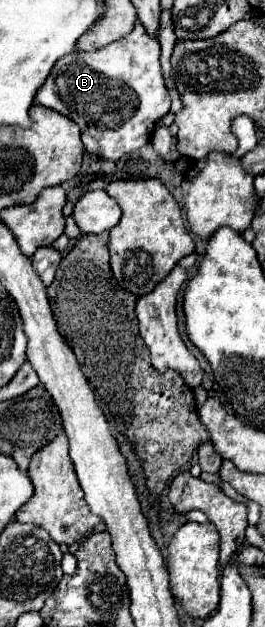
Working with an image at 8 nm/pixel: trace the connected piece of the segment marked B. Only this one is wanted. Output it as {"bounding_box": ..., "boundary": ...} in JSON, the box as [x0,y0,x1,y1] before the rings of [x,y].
{"bounding_box":[35,22,169,162],"boundary":[[[137,22],[131,34],[107,44],[105,48],[99,48],[95,52],[73,52],[53,66],[47,82],[37,92],[35,102],[75,120],[81,128],[85,150],[99,156],[101,160],[115,162],[123,154],[147,144],[153,130],[157,128],[157,120],[161,120],[169,112],[169,94],[163,84],[159,66],[159,42],[145,32],[141,22]]]}

